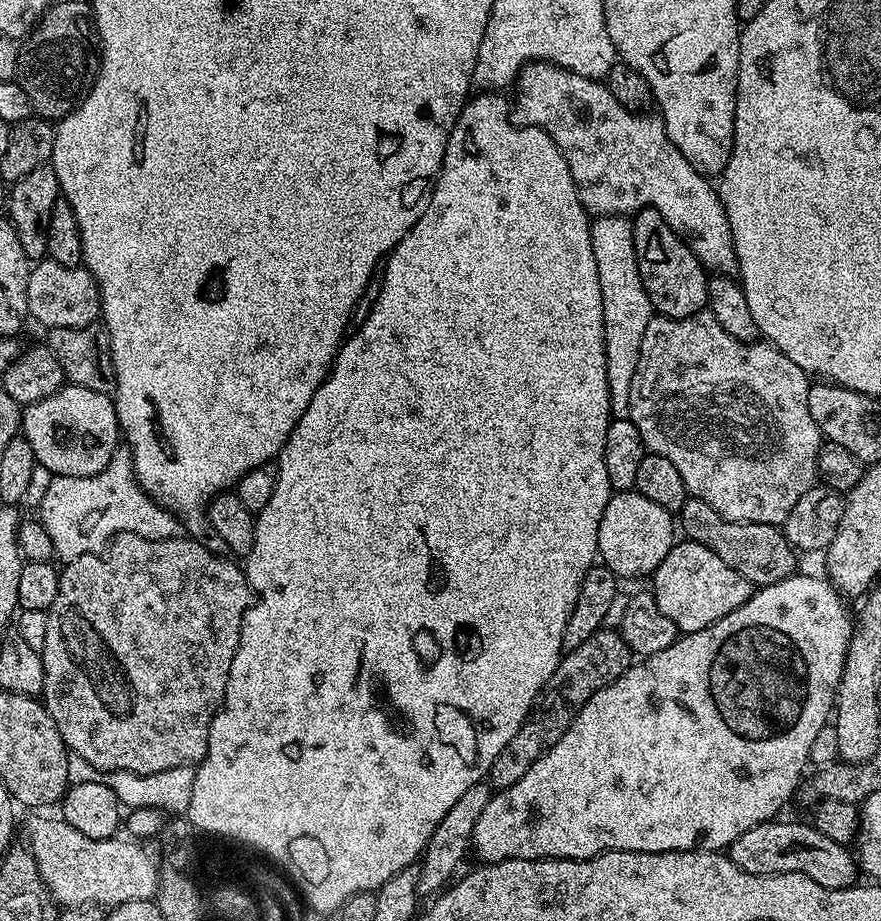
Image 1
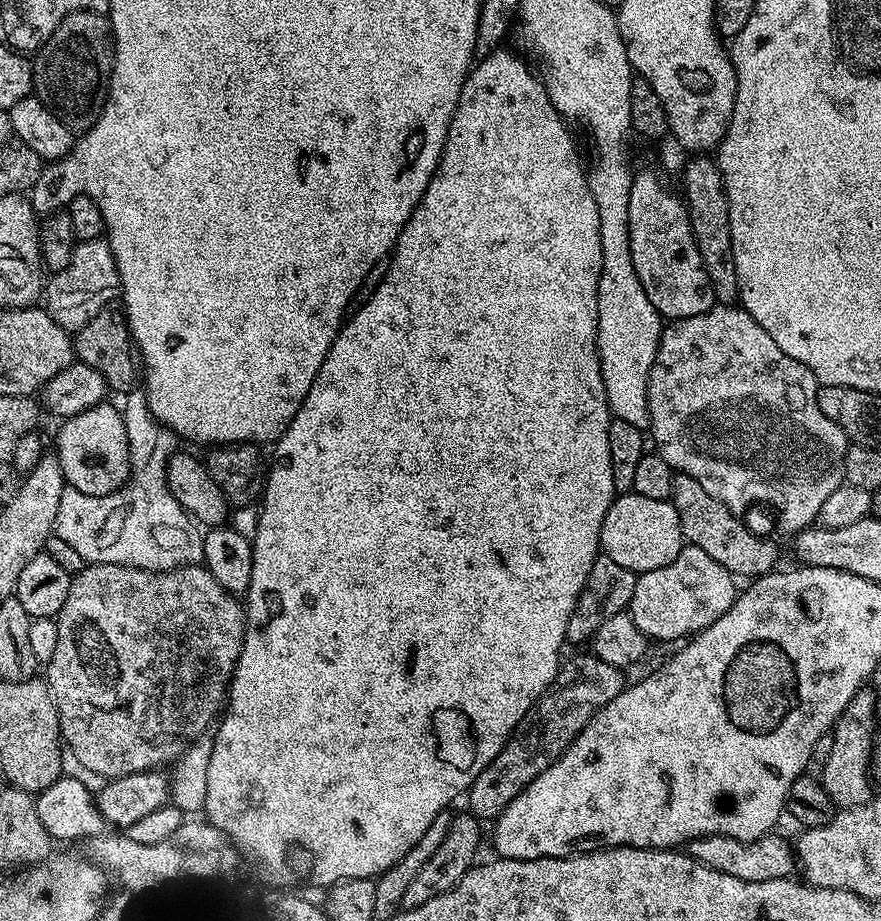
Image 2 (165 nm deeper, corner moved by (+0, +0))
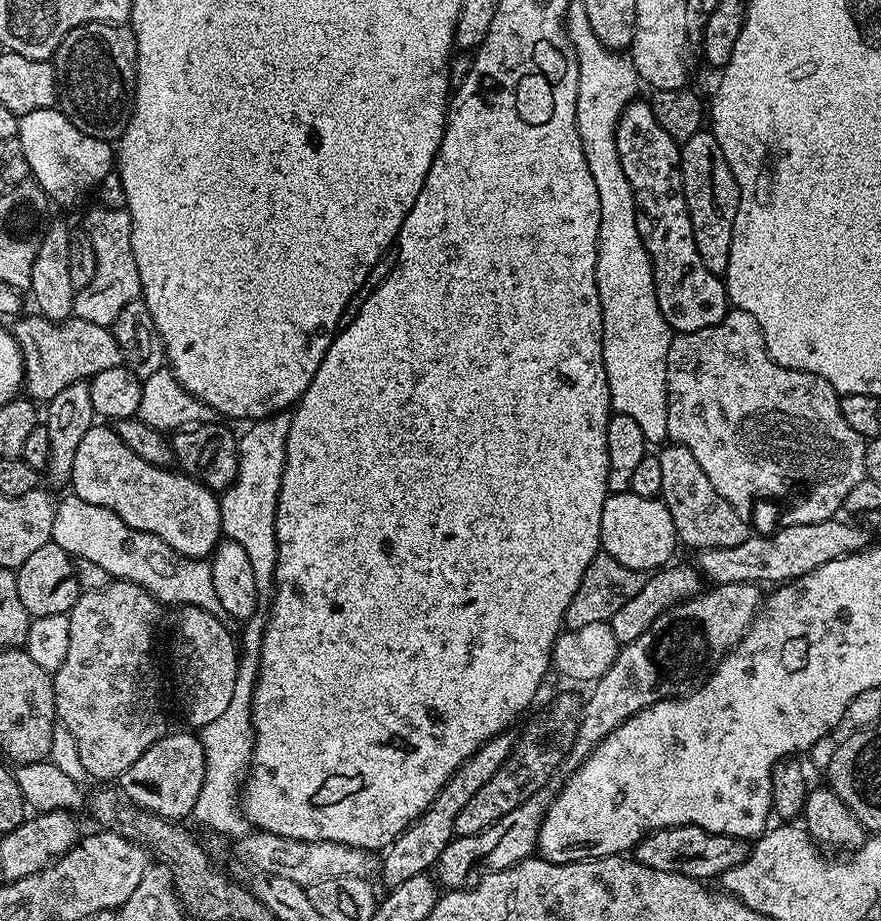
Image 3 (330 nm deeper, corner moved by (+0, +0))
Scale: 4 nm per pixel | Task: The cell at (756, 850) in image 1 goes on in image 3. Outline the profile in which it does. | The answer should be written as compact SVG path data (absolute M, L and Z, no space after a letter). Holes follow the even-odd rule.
M683 824L648 833L636 845L634 858L642 866L650 866L654 870L666 870L670 874L688 876L691 880L712 882L723 876L726 870L742 863L749 851L749 845L743 840L737 840L735 836L712 834L693 824Z

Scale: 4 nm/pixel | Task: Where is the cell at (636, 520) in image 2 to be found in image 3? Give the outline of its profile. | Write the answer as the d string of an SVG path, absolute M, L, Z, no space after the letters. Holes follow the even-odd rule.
M632 491L611 493L603 503L601 549L624 566L643 572L665 567L678 548L673 519L660 499L641 498Z

